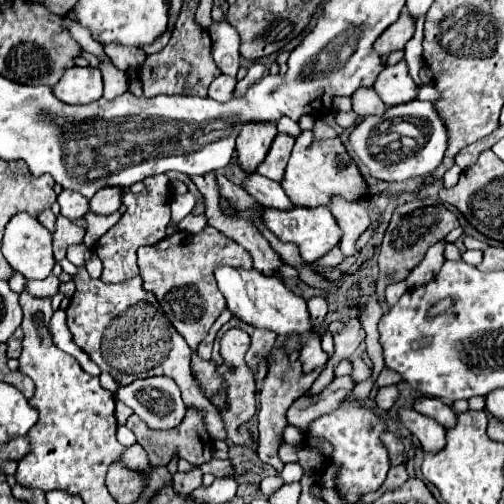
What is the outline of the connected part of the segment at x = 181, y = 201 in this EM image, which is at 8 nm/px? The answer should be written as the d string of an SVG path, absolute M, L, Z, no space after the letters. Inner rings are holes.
M192 193L174 195L170 201L170 207L172 207L172 225L176 225L182 217L186 217L196 207L196 195Z

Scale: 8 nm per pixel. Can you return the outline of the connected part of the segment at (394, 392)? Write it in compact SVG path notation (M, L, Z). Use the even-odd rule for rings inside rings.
M396 385L382 387L382 389L378 391L378 395L376 395L376 405L378 405L380 409L392 409L398 397L400 397L400 391L398 391Z

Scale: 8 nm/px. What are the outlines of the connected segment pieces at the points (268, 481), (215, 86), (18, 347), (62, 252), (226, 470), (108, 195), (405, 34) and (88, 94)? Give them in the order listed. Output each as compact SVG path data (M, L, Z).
M280 475L267 476L260 483L260 489L266 496L274 493L280 486L284 484Z
M220 75L218 79L212 81L208 95L216 101L228 101L232 97L232 91L236 87L236 79L228 77L228 75Z
M22 329L16 331L16 335L12 335L12 339L8 341L8 359L18 359L20 351L22 351Z
M58 215L56 219L56 229L53 233L53 254L56 262L66 257L66 251L70 245L82 243L84 239L84 229L80 225L76 225L74 221L66 219L64 215Z
M212 459L210 463L200 465L200 469L202 469L204 473L212 473L214 477L234 477L234 465L232 465L232 461Z
M104 187L90 199L92 213L98 215L110 215L118 211L120 205L122 205L122 187Z
M406 11L400 15L400 19L390 25L382 35L380 39L374 43L374 49L380 53L380 55L390 55L392 51L396 49L404 49L406 41L412 39L414 35L414 29L416 29L416 21L412 19L412 15L408 15Z
M72 67L54 87L54 95L68 105L86 105L102 97L102 73L94 67Z

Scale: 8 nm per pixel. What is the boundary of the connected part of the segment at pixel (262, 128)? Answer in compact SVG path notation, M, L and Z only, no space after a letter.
M248 123L248 127L242 127L240 137L236 139L236 151L238 163L246 175L252 175L264 161L276 133L276 125L270 123Z

